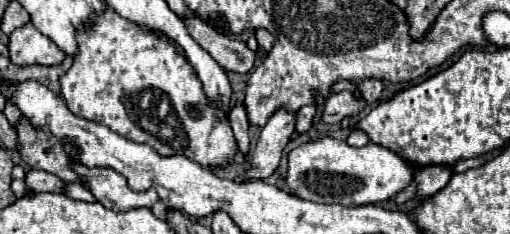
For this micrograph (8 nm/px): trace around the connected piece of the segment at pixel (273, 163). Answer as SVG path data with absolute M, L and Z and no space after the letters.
M278 110L262 128L260 140L256 144L256 150L252 154L250 160L250 168L242 174L240 182L250 182L250 180L266 180L268 176L272 176L278 168L282 150L286 148L292 132L294 132L294 124L296 124L296 116L286 112L286 110Z

